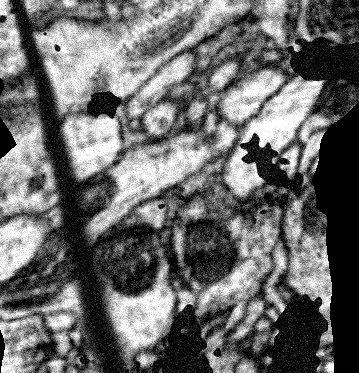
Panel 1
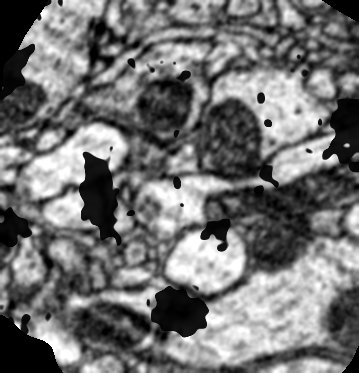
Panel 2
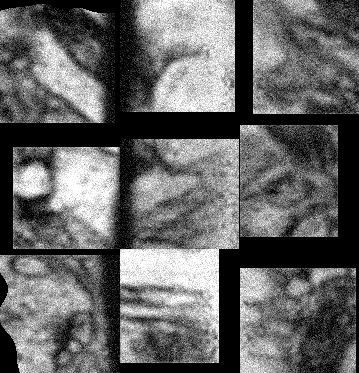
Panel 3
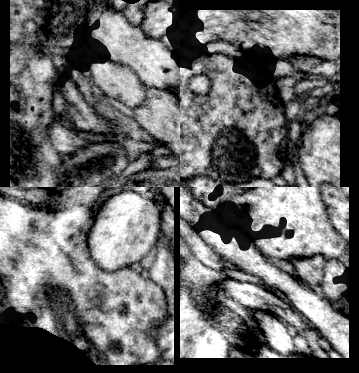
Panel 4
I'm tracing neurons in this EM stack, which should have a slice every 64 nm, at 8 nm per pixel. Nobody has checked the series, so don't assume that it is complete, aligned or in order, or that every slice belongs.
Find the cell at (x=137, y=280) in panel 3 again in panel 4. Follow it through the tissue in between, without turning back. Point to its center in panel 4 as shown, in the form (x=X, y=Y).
(x=106, y=35)

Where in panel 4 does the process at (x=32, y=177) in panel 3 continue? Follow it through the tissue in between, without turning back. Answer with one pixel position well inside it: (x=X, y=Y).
(x=311, y=271)

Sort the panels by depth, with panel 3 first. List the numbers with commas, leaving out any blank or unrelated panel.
3, 2, 1, 4

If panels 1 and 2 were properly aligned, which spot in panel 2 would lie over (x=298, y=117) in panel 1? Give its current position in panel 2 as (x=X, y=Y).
(x=30, y=169)

